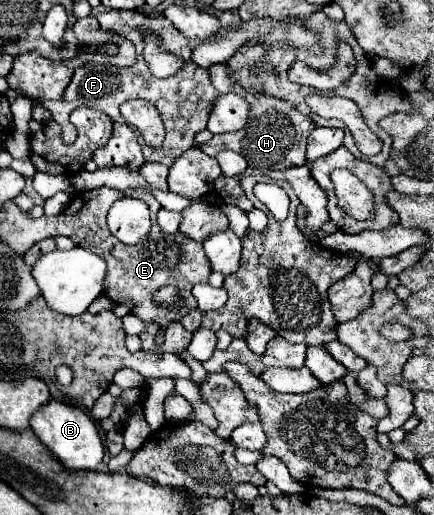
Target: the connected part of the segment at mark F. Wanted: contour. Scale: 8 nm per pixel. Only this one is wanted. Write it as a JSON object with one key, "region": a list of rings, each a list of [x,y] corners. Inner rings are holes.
{"region":[[[137,55],[137,63],[131,67],[87,63],[87,65],[81,65],[79,69],[75,69],[73,79],[65,89],[63,101],[35,101],[35,99],[31,99],[31,101],[33,101],[33,107],[43,105],[45,109],[51,111],[53,119],[63,127],[65,141],[71,143],[71,141],[75,141],[75,131],[73,131],[73,125],[69,123],[69,115],[77,107],[93,107],[93,109],[107,113],[113,121],[119,121],[121,119],[119,105],[121,103],[125,103],[129,99],[147,99],[157,107],[167,135],[165,135],[165,141],[159,149],[147,147],[147,151],[143,151],[143,155],[147,161],[163,163],[163,165],[171,167],[175,163],[175,159],[181,153],[185,153],[185,149],[191,149],[189,145],[193,145],[195,133],[205,129],[207,117],[209,117],[213,103],[217,99],[215,95],[219,95],[215,91],[215,87],[211,85],[209,73],[205,69],[195,67],[191,63],[191,59],[183,59],[181,55],[177,55],[177,57],[183,61],[183,69],[179,69],[179,73],[165,77],[165,79],[159,79],[153,73],[149,73],[149,67],[147,67],[147,61],[143,59],[143,55]]]}

